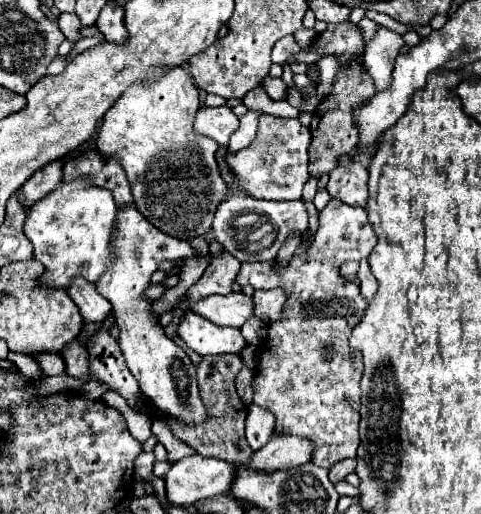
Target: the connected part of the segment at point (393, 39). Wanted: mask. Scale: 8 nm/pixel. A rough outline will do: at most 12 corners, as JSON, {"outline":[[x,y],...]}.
{"outline":[[379,27],[363,65],[377,91],[389,89],[403,37]]}

